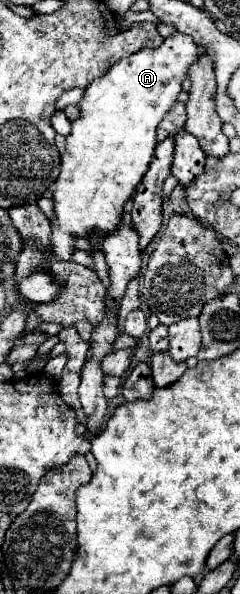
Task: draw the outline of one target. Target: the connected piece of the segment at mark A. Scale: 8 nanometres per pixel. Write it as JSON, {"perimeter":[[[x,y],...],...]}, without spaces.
{"perimeter":[[[172,34],[170,38],[164,40],[164,44],[156,50],[144,50],[136,52],[120,62],[116,62],[102,78],[92,80],[86,90],[82,100],[78,102],[80,116],[72,124],[72,132],[66,138],[66,152],[62,154],[60,160],[60,174],[54,182],[54,218],[50,220],[52,228],[52,252],[56,260],[70,262],[72,252],[76,250],[74,238],[88,238],[88,236],[108,236],[116,232],[116,228],[122,224],[122,214],[124,206],[128,200],[134,196],[136,186],[140,184],[142,176],[146,174],[154,148],[158,144],[156,140],[156,128],[168,108],[176,102],[180,90],[182,90],[182,80],[188,74],[188,66],[196,62],[198,58],[198,46],[194,40],[186,34]]]}

